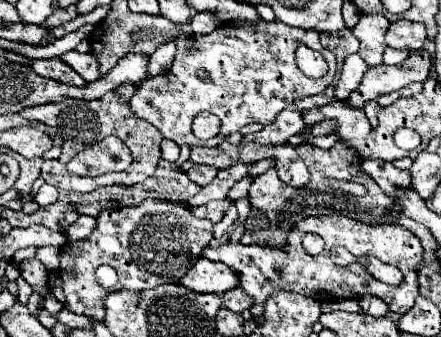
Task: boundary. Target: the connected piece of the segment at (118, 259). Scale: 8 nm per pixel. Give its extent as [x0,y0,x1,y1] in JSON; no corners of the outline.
[56,201,214,315]

